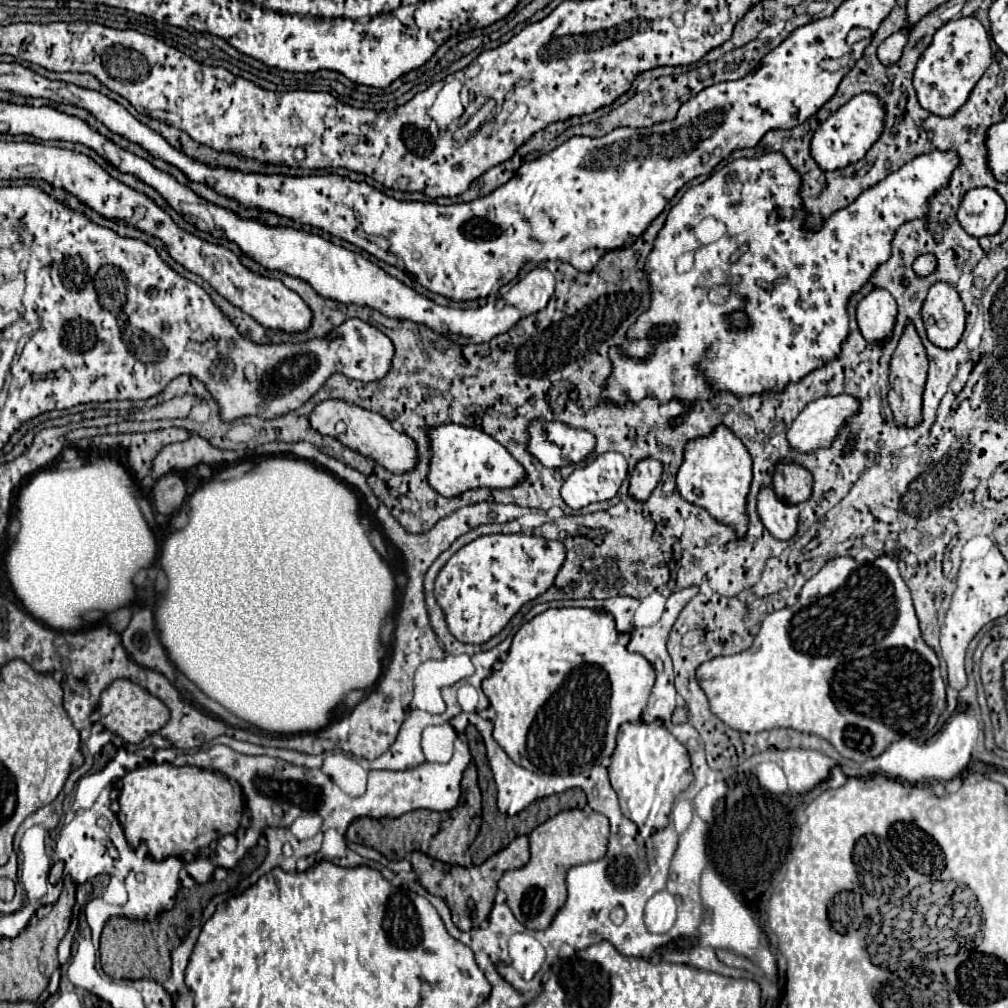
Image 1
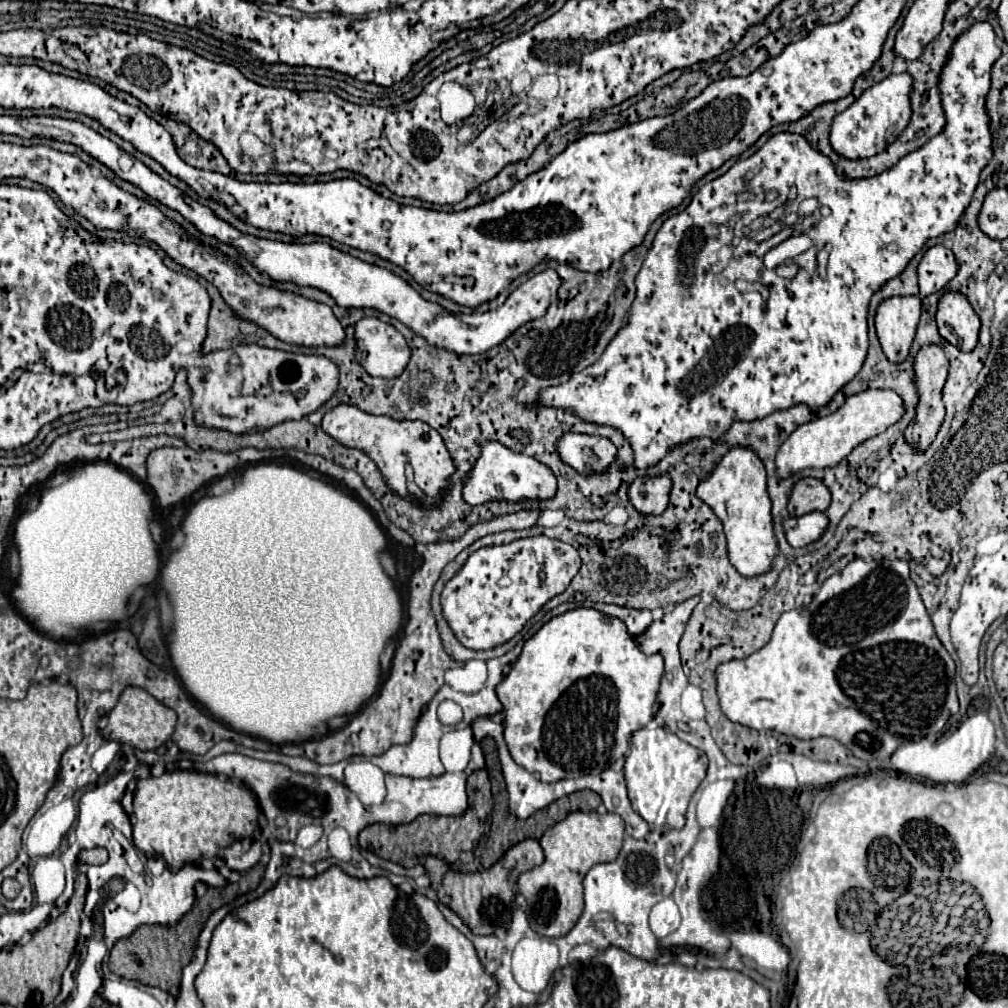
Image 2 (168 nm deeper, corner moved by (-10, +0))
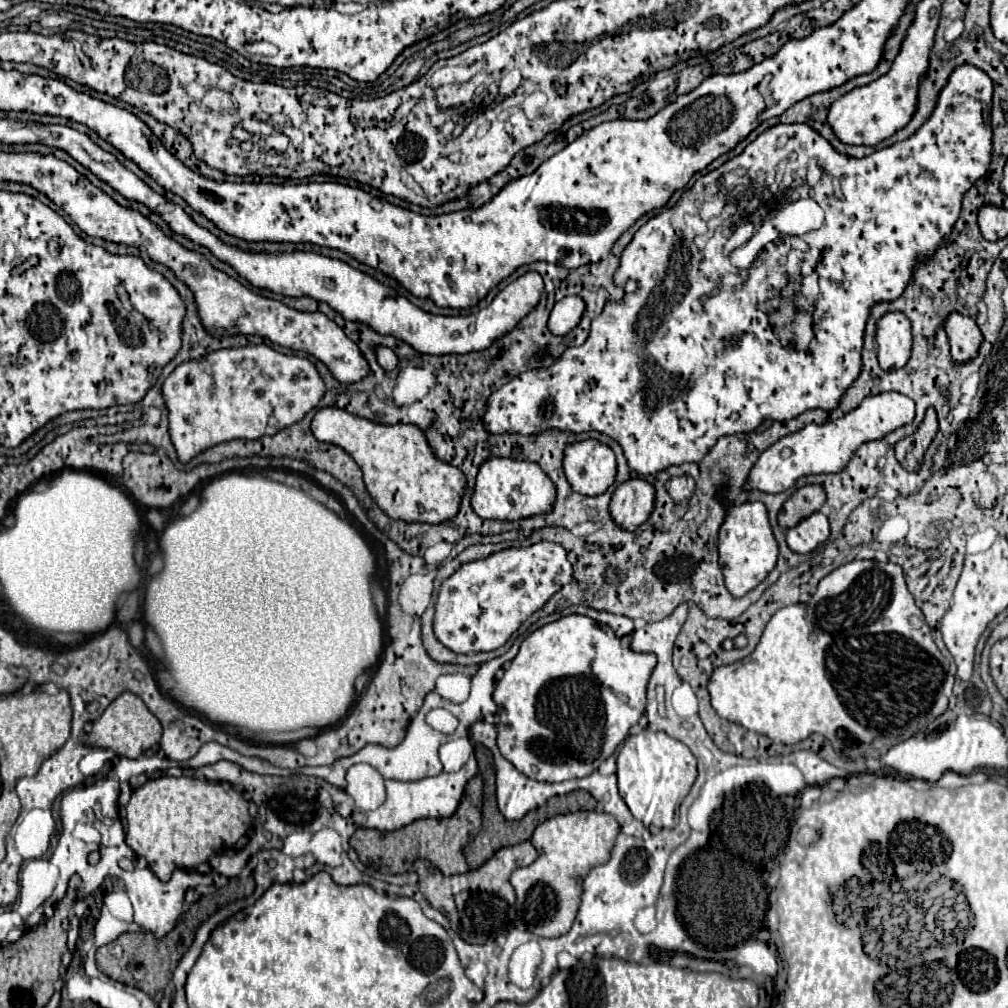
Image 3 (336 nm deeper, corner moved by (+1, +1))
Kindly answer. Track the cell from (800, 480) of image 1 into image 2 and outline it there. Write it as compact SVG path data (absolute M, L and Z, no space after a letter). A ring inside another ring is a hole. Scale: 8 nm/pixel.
M801 479L791 491L787 513L791 517L801 517L811 511L823 511L829 503L831 493L819 479Z

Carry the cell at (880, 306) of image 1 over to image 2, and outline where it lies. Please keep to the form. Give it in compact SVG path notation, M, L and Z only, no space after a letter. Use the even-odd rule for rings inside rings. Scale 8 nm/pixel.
M895 297L881 303L875 315L875 329L885 357L891 363L903 363L921 317L921 297Z

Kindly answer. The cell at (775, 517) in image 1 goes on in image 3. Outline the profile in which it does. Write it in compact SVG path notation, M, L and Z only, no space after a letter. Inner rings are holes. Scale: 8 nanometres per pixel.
M814 512L808 518L800 520L796 526L786 530L786 544L794 552L808 554L818 544L822 544L830 534L828 518L822 512Z

